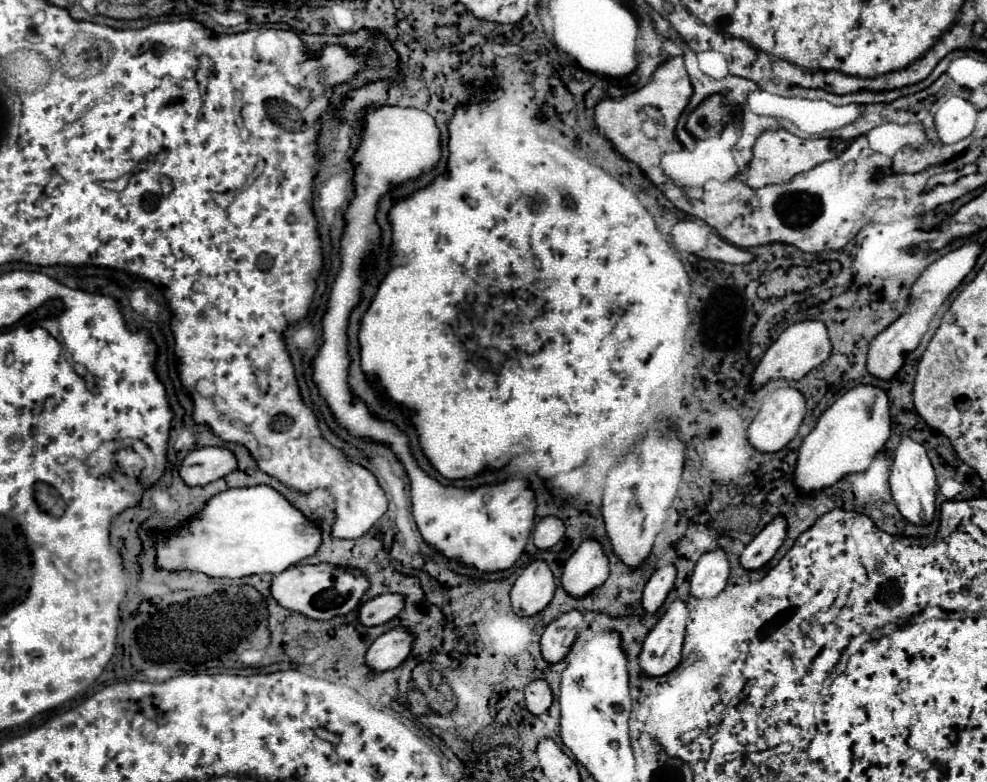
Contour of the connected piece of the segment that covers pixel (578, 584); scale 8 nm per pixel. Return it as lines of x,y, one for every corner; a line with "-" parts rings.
584,540
570,556
562,574
562,588
572,598
588,596
608,578
608,558
596,540

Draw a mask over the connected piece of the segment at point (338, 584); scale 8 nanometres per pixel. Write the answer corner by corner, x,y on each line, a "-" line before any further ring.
332,564
290,566
284,572
276,574
274,580
270,582
270,594
282,608
300,612
314,620
330,620
334,616
352,612
360,604
362,594
366,590
368,590
368,580
362,576
360,570
348,570

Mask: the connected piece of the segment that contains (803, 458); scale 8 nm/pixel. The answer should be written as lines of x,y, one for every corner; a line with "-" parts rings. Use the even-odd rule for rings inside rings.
856,386
840,396
816,422
816,428
802,440
794,468
794,482
800,492
818,492
834,486
850,472
864,472
876,452
890,436
890,410
884,390

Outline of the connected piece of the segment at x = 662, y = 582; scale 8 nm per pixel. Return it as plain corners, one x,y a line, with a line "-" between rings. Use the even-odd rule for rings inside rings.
666,566
666,568
656,570
652,574
652,578
646,582
644,596
642,596
642,606
648,614
654,614
662,606
662,602
666,600
668,592
674,586
674,578
676,578
676,568

